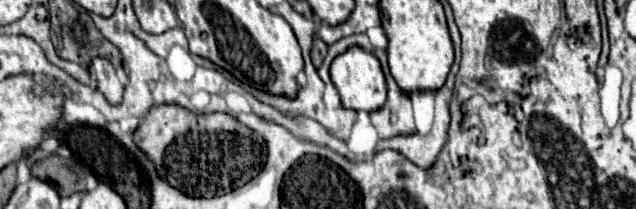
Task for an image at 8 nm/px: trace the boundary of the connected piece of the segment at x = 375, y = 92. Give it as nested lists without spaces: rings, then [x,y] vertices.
[[[353,46],[345,54],[337,56],[331,64],[331,80],[333,80],[333,84],[341,96],[343,108],[357,110],[357,112],[359,110],[375,112],[375,110],[383,108],[383,104],[385,104],[385,96],[387,96],[385,76],[383,76],[379,60],[371,52],[365,52],[357,46]]]

